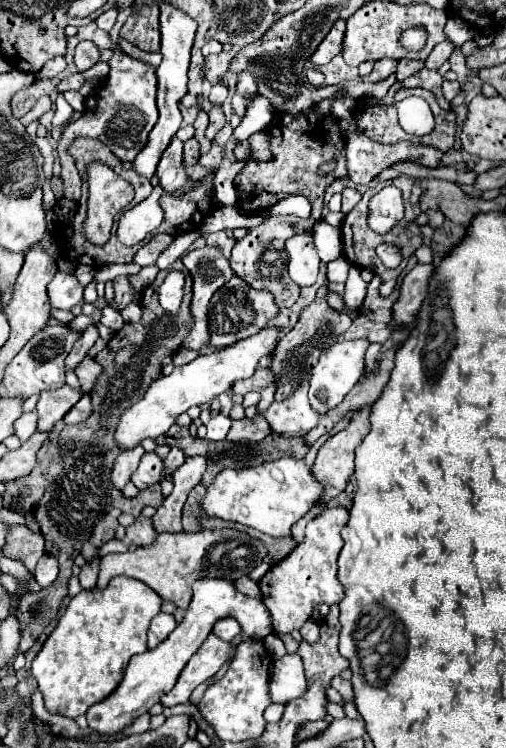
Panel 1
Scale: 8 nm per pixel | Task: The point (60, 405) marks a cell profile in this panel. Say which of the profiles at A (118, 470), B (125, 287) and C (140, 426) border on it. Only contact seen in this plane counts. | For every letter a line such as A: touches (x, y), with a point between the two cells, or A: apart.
A: apart
B: apart
C: apart

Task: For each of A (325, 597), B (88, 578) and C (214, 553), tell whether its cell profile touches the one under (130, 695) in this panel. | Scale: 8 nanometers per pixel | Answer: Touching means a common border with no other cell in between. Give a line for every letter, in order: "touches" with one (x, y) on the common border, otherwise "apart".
A: touches (268, 613)
B: apart
C: touches (205, 577)

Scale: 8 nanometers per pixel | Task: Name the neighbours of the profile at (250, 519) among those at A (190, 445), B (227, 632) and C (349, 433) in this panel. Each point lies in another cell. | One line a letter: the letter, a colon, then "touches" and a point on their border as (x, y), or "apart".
A: touches (240, 468)
B: apart
C: touches (320, 483)

